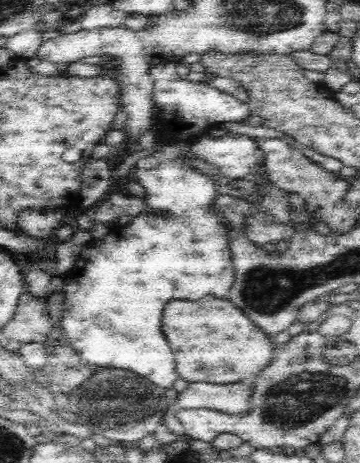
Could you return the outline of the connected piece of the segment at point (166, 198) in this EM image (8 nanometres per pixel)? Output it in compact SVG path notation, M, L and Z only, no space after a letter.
M164 61L160 64L156 64L150 70L150 77L154 82L153 96L151 97L156 103L156 107L159 109L159 117L154 118L154 127L160 129L160 140L158 143L161 144L161 148L158 151L152 152L152 154L141 158L136 163L136 180L138 184L142 185L144 191L146 192L146 205L149 208L148 212L144 214L138 214L134 216L132 222L129 222L123 226L125 233L118 233L118 235L107 235L104 239L92 239L83 245L82 250L77 254L72 270L66 275L62 275L62 278L65 279L65 286L62 291L64 291L64 299L66 299L66 304L64 304L64 314L62 314L62 320L60 320L60 327L64 331L64 337L72 344L72 348L78 351L78 355L82 357L82 361L90 363L96 366L104 366L104 368L122 368L122 370L130 370L138 376L143 376L147 378L152 384L160 386L160 388L172 388L172 384L178 380L176 376L176 368L174 368L174 354L164 338L164 333L162 332L162 310L166 306L166 302L170 300L200 300L208 294L216 296L216 298L226 298L230 288L232 288L235 272L233 269L233 262L231 257L231 252L229 249L229 231L230 226L225 224L225 220L221 220L213 210L214 210L214 200L216 196L219 195L217 192L217 186L213 179L209 176L203 175L190 167L186 161L184 161L184 156L186 154L191 154L190 146L192 146L198 139L202 136L214 133L215 129L226 123L244 123L249 117L250 107L244 102L240 102L237 98L226 92L220 92L216 88L207 85L206 83L196 83L191 82L190 79L184 80L184 78L179 78L177 74L178 63L174 61Z

